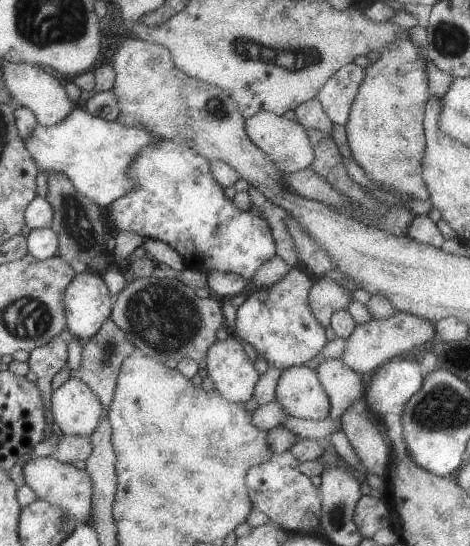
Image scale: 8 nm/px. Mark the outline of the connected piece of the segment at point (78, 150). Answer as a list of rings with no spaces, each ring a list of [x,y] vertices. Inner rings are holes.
[[[76,107],[52,126],[36,124],[34,129],[31,130],[30,137],[24,139],[24,146],[34,159],[41,173],[57,172],[65,174],[71,185],[81,195],[84,195],[89,201],[92,201],[97,207],[104,210],[107,209],[112,201],[125,195],[129,190],[132,191],[134,184],[126,176],[128,165],[132,164],[132,159],[137,152],[157,139],[156,135],[147,133],[143,127],[136,129],[122,125],[115,120],[107,121],[96,118],[89,115],[84,108]]]

